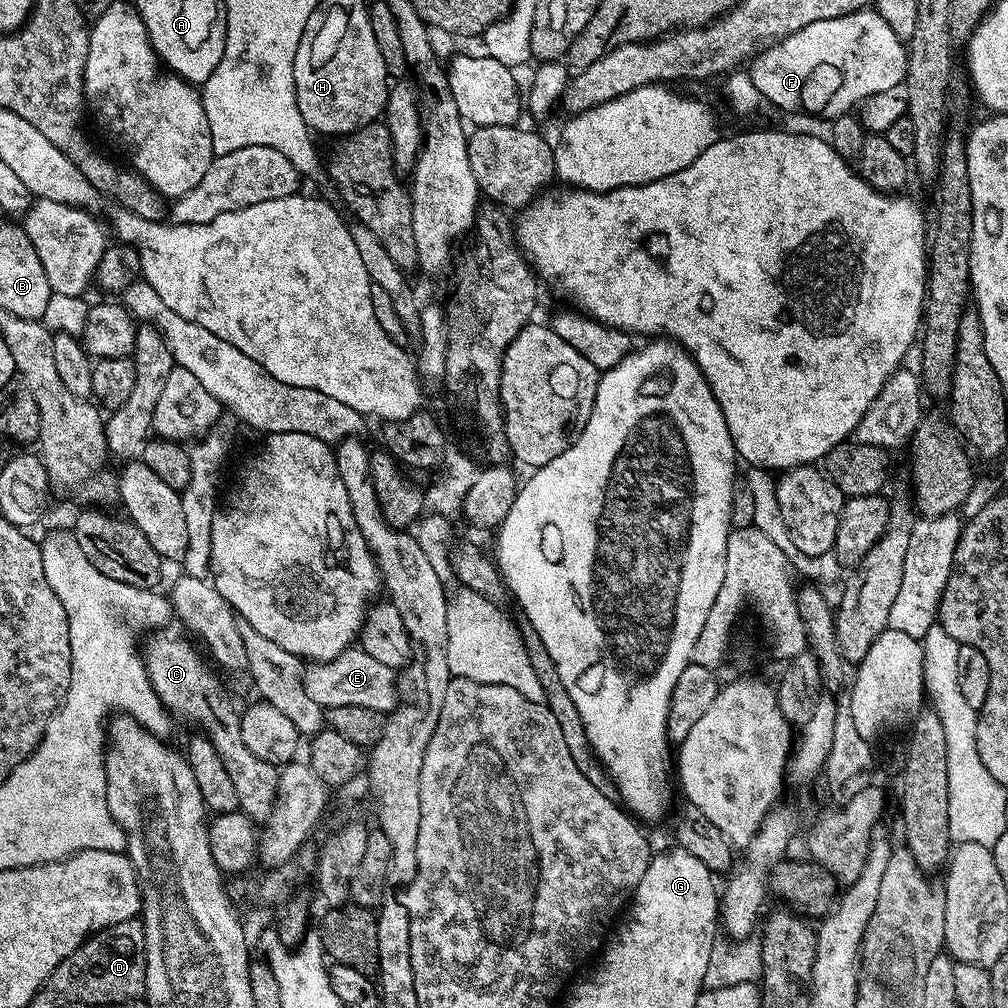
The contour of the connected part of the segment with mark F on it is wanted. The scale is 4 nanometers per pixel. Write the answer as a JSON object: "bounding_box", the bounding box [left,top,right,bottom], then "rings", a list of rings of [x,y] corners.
{"bounding_box":[747,10,908,122],"rings":[[[865,10],[863,12],[851,12],[845,16],[838,18],[826,18],[822,22],[810,22],[810,26],[802,26],[802,30],[798,30],[794,34],[790,34],[786,38],[782,38],[775,44],[769,44],[763,50],[756,53],[750,61],[750,67],[747,69],[748,77],[754,82],[754,86],[758,86],[761,97],[765,101],[768,100],[776,108],[781,108],[784,112],[809,112],[812,116],[825,116],[825,121],[831,122],[835,116],[846,116],[853,111],[855,106],[863,105],[865,100],[872,96],[877,96],[883,92],[896,92],[903,85],[904,75],[908,72],[908,49],[905,41],[898,38],[898,34],[894,34],[894,30],[890,30],[890,26],[886,26],[886,22],[877,14],[875,10]]]}

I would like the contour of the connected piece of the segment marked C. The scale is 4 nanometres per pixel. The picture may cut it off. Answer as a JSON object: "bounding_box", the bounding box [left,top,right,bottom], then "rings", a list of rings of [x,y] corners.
{"bounding_box":[142,630,280,822],"rings":[[[164,630],[157,631],[142,644],[146,674],[150,678],[150,686],[154,686],[154,694],[158,694],[173,721],[193,724],[196,727],[193,729],[208,736],[214,744],[214,750],[218,750],[238,794],[239,811],[245,812],[253,822],[267,820],[276,801],[280,768],[256,754],[250,754],[246,742],[242,742],[240,712],[232,705],[223,682],[204,665],[205,657],[200,657],[182,637],[167,636],[166,633]]]}

